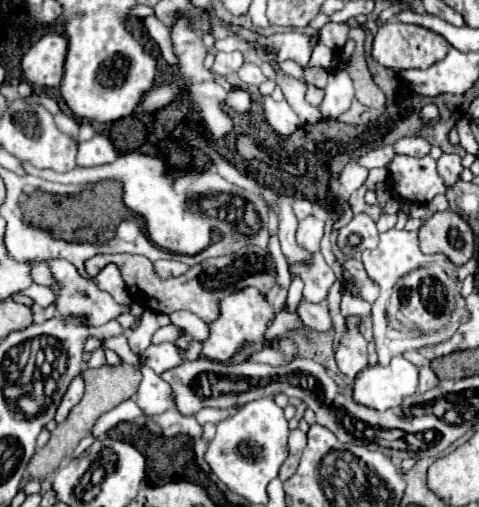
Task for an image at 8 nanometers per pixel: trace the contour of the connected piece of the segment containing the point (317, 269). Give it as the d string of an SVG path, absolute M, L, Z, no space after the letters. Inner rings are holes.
M317 251L315 255L311 255L311 261L301 261L301 263L291 263L289 271L299 275L305 283L303 289L303 297L309 303L319 303L323 301L323 295L329 293L331 285L335 283L335 273L333 269L325 263L323 255Z

